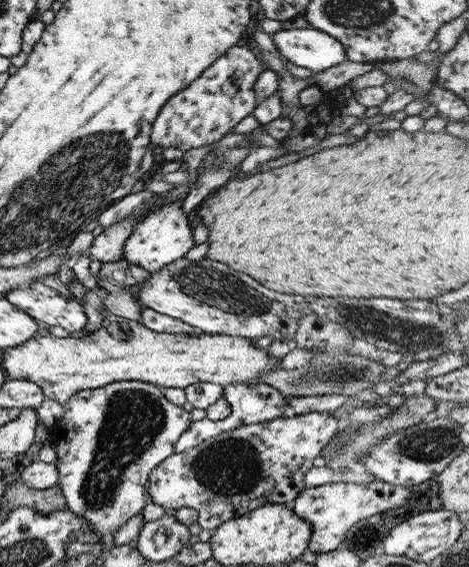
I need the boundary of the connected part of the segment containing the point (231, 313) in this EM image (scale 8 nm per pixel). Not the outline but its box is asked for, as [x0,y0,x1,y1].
[134,258,313,342]

